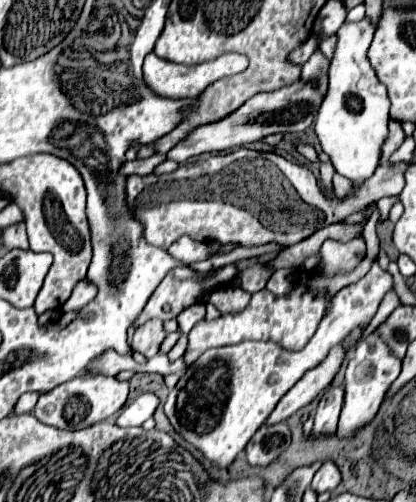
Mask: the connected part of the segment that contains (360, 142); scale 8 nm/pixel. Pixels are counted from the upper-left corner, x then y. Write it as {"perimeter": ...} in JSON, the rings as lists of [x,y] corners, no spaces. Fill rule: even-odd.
{"perimeter":[[[368,19],[344,23],[336,35],[338,45],[330,62],[328,90],[316,115],[316,135],[322,143],[322,151],[332,159],[334,169],[360,185],[372,177],[380,163],[382,145],[388,137],[390,101],[386,87],[378,81],[367,58],[374,25],[370,25]]]}

